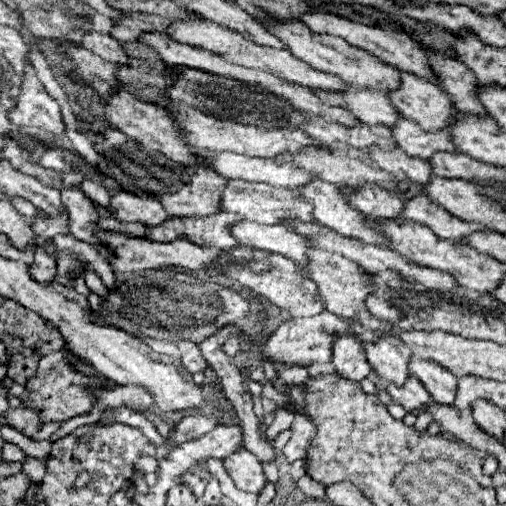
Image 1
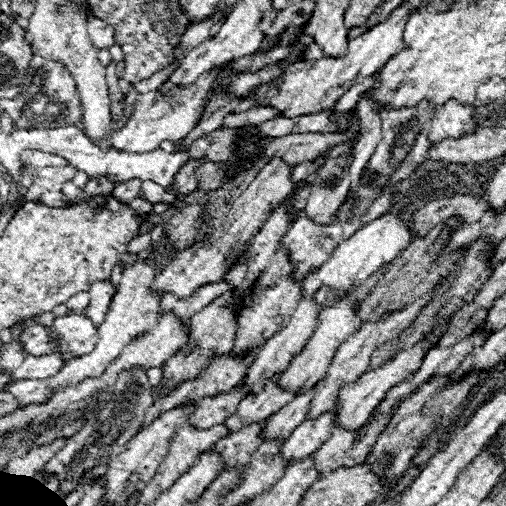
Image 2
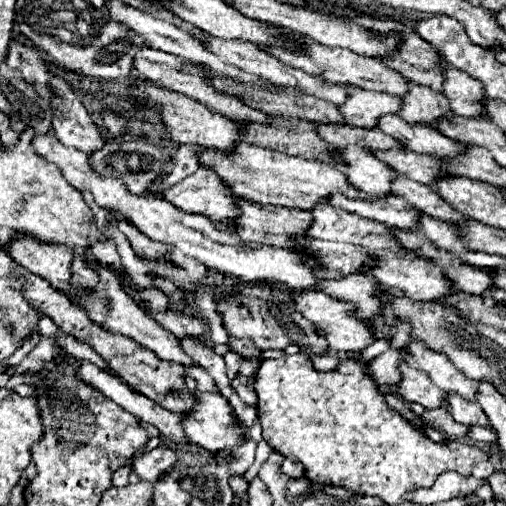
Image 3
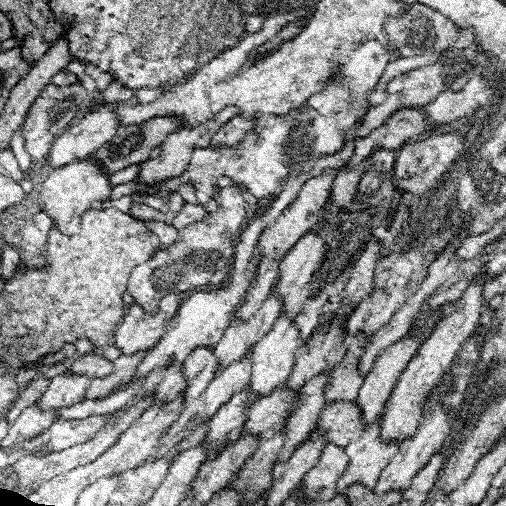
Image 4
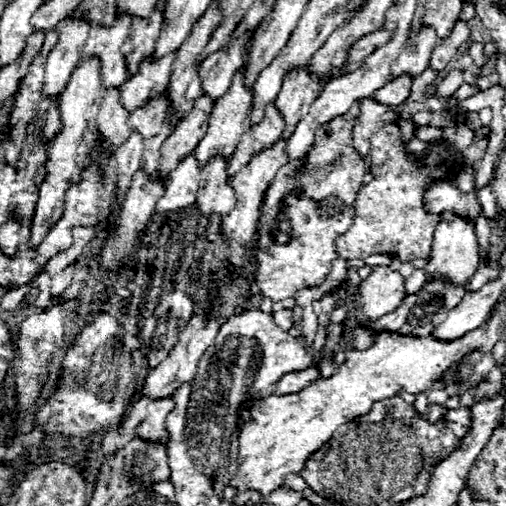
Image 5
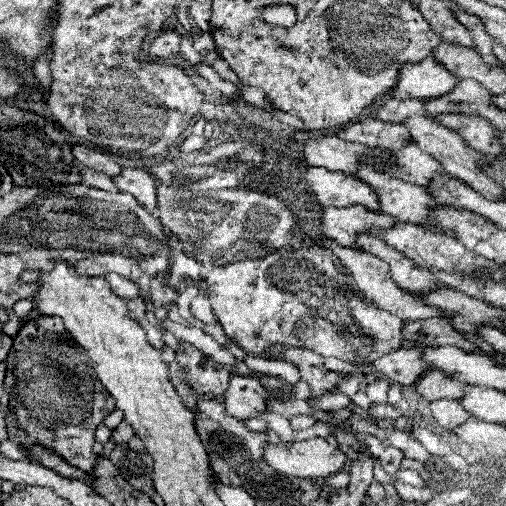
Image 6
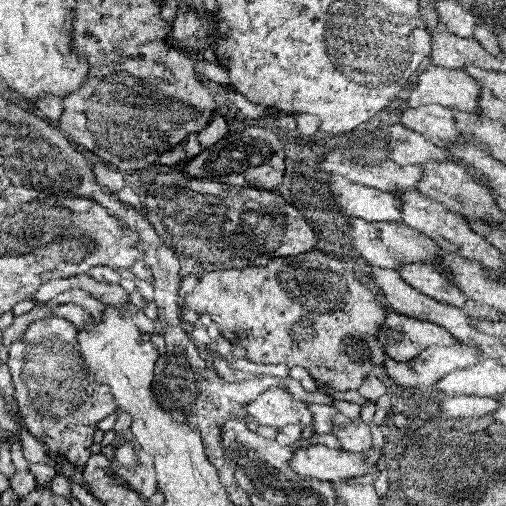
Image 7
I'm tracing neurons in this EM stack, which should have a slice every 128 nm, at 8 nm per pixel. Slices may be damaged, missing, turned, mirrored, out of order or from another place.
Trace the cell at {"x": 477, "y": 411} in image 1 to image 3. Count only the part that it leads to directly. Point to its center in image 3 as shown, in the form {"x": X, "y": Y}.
{"x": 441, "y": 371}

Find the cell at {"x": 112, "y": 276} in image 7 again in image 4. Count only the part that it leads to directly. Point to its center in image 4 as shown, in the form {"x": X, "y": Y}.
{"x": 231, "y": 132}

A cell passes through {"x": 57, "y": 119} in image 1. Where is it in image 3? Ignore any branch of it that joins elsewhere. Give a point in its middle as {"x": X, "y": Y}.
{"x": 253, "y": 263}

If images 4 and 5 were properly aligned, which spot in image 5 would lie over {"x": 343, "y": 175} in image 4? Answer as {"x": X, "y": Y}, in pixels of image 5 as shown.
{"x": 183, "y": 350}

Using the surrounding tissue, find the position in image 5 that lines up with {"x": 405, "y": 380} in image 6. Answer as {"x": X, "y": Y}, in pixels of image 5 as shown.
{"x": 390, "y": 110}

